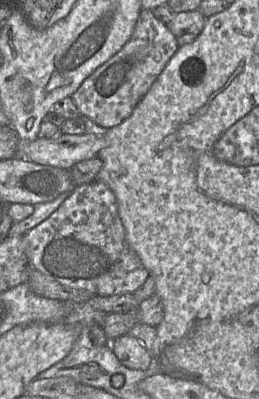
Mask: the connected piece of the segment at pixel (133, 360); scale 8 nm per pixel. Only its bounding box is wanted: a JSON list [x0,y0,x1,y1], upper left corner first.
[110,334,152,370]

